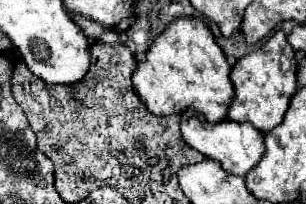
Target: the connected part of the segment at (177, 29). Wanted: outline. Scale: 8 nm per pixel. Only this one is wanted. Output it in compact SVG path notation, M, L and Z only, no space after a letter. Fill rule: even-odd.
M178 17L168 29L150 45L142 61L138 61L132 75L132 87L140 101L154 115L184 113L190 105L202 113L210 123L226 117L232 101L230 65L216 45L212 31L200 17Z

